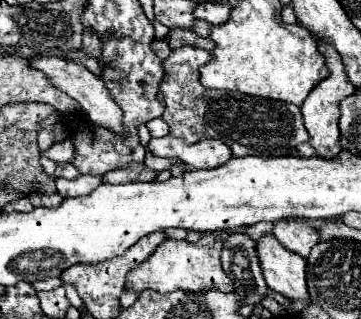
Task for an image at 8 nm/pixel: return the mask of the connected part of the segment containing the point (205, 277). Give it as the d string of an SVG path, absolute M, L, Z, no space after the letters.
M206 233L196 243L170 241L170 239L162 241L158 249L150 255L150 259L146 259L146 263L140 263L134 271L130 271L126 279L126 289L134 289L134 291L154 289L158 293L172 293L176 289L194 291L194 293L216 289L222 293L230 293L234 291L234 285L220 265L218 237L214 237L212 233Z

